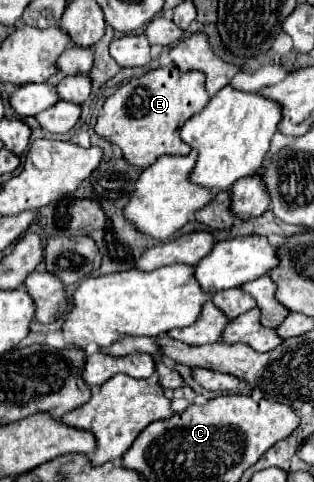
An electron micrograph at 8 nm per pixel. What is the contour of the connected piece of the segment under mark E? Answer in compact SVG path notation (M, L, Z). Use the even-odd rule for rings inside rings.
M174 64L160 66L142 78L122 84L112 96L108 96L94 130L98 136L104 136L118 146L124 158L134 166L148 168L164 154L188 156L192 148L180 138L180 128L188 116L200 112L210 100L204 82L206 78L200 70L182 72Z

